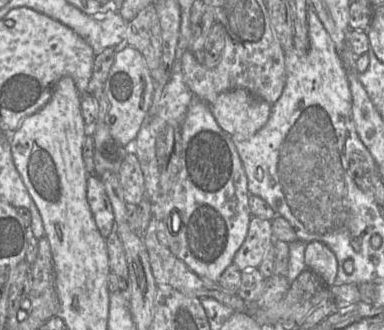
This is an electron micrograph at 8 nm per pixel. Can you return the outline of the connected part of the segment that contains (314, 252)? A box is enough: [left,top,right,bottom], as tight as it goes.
[305,241,338,288]

